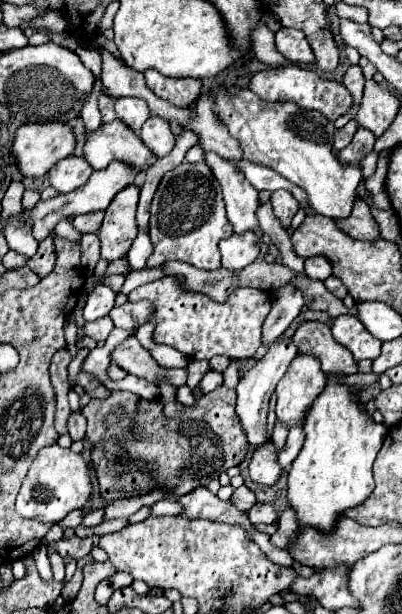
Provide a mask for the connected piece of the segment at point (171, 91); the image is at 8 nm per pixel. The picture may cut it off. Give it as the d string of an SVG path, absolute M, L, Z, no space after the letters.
M148 70L144 76L148 88L156 96L172 102L178 108L188 108L202 94L202 82L198 78L168 78L156 70Z

